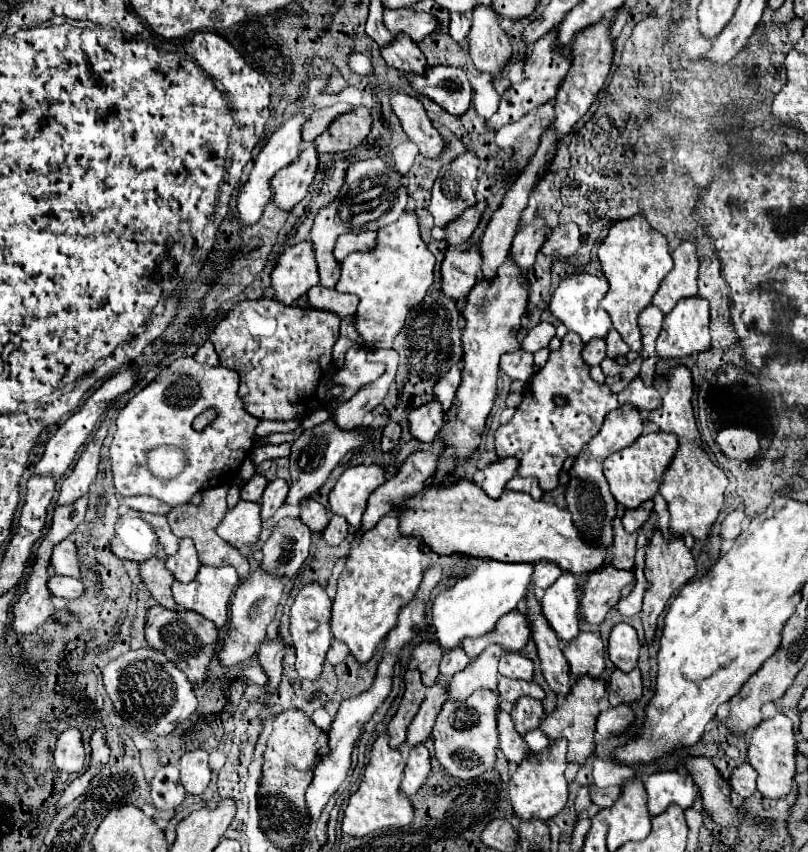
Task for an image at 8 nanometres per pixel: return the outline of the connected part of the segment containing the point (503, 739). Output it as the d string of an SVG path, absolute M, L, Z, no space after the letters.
M499 707L497 711L497 731L499 731L499 749L509 761L523 761L523 757L529 755L525 741L521 735L515 731L511 715Z

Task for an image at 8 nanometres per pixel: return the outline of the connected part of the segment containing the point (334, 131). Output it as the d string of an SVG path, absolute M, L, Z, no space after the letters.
M359 105L353 107L349 113L339 115L325 133L315 139L319 153L337 153L337 151L351 151L361 145L371 129L371 115L369 111Z

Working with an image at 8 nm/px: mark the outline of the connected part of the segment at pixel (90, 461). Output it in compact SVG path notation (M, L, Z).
M101 425L93 439L87 443L85 451L81 453L81 457L77 459L71 475L61 483L61 491L57 497L57 507L59 505L71 505L77 499L81 499L83 495L87 495L89 485L93 483L95 475L97 475L97 463L99 463L99 451L103 445L103 437L107 435L107 425Z

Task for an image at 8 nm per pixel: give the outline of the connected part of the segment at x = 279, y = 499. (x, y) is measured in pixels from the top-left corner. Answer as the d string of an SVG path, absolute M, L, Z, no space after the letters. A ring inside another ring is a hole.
M275 479L267 485L267 489L261 497L261 519L263 519L263 523L267 519L271 519L273 513L285 503L287 491L289 491L289 485L283 479Z

